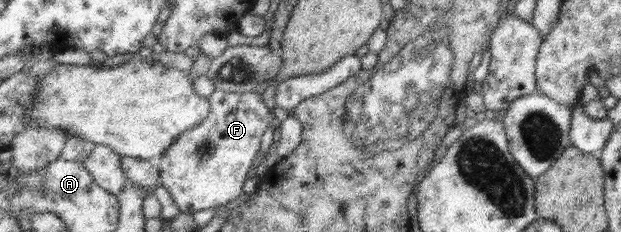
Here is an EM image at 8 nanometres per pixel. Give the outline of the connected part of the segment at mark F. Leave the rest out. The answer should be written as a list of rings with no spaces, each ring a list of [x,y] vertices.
[[[215,90],[209,100],[211,114],[200,125],[179,135],[157,160],[161,185],[172,194],[180,212],[190,215],[238,199],[245,192],[245,181],[260,151],[264,131],[270,125],[281,125],[255,92]]]

